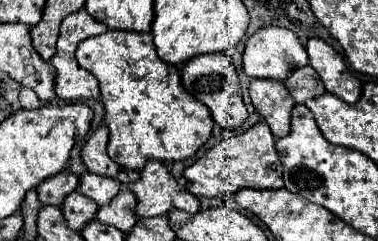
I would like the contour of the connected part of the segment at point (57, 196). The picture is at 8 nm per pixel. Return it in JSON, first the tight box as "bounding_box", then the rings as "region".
{"bounding_box":[37,171,79,207],"region":[[[61,171],[59,175],[43,181],[43,185],[37,187],[37,195],[41,205],[55,205],[59,207],[63,203],[63,199],[73,193],[79,185],[79,177],[69,173],[69,171]]]}

